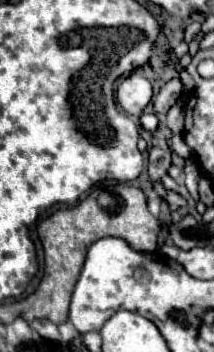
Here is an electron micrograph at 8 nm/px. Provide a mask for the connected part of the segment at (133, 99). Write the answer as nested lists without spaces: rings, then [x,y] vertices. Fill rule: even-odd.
[[[130,74],[116,88],[118,104],[134,116],[140,116],[152,100],[152,82],[140,74]]]

